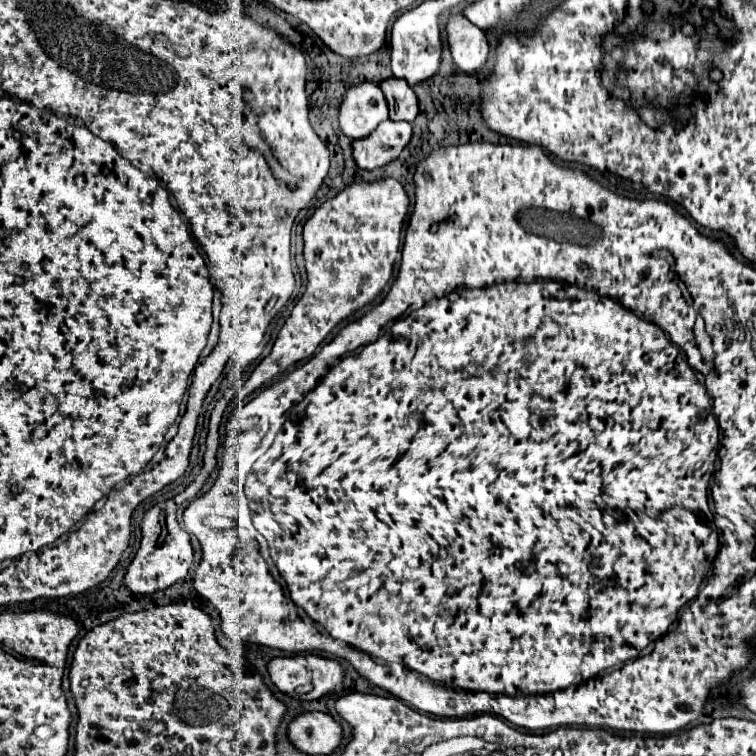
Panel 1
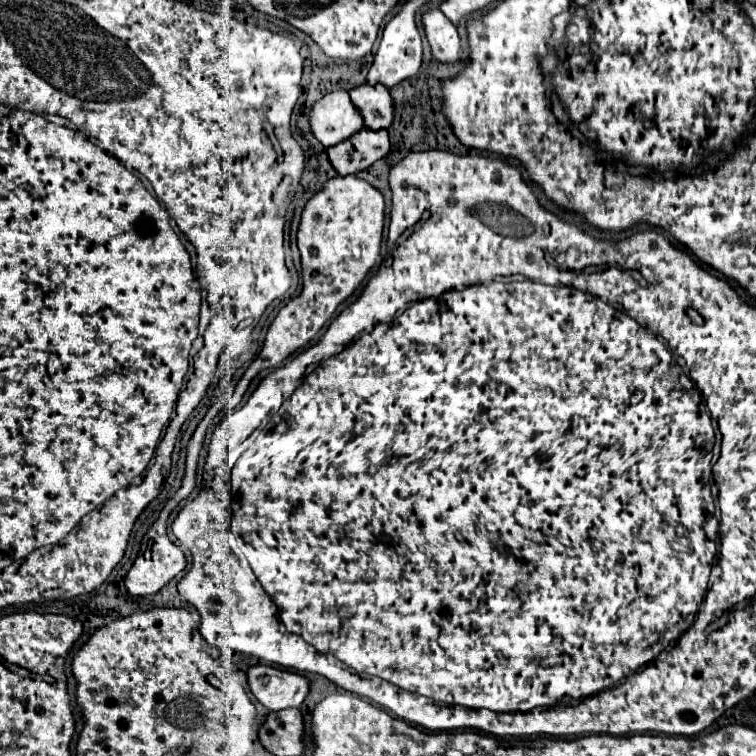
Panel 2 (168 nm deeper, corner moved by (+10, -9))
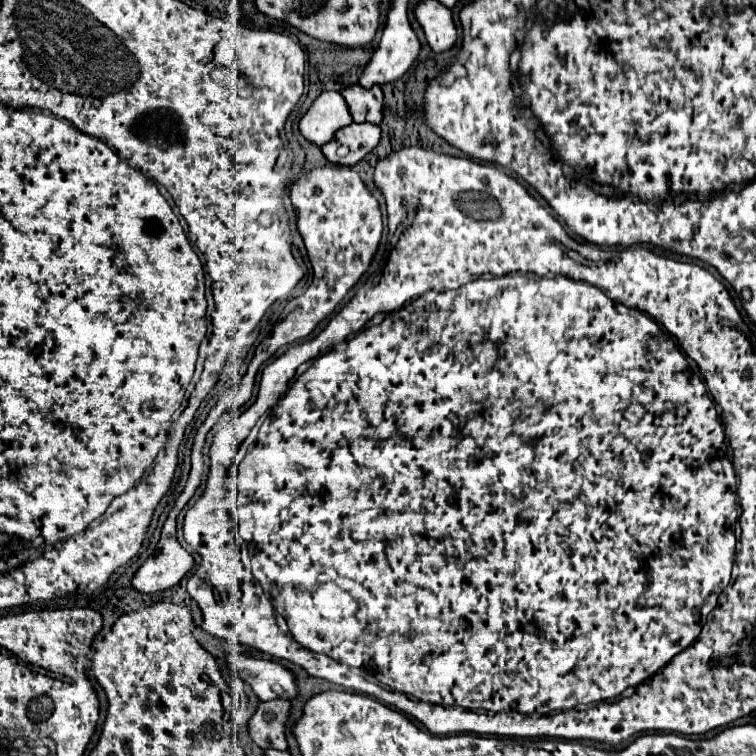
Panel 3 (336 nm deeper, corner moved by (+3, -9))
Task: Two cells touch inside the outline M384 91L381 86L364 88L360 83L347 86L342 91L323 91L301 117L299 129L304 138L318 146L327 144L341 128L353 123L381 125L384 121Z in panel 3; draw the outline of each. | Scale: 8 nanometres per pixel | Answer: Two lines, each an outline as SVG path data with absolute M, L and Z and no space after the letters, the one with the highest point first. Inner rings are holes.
M360 83L340 91L346 100L354 123L381 125L384 121L384 91L381 86L374 85L364 88Z
M323 91L299 123L304 138L321 147L341 128L353 124L354 119L340 91Z

